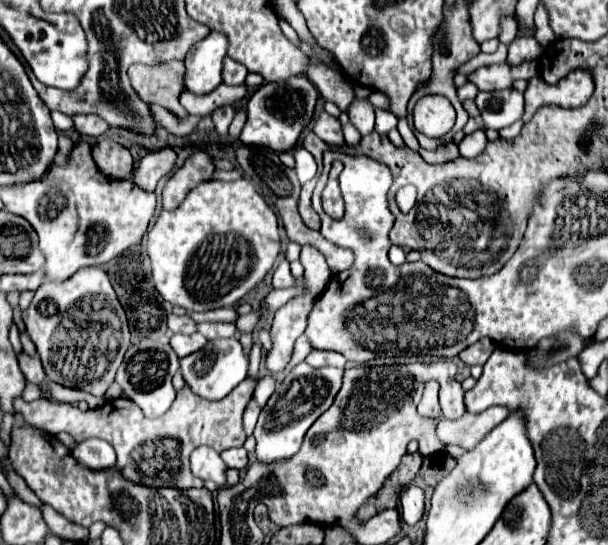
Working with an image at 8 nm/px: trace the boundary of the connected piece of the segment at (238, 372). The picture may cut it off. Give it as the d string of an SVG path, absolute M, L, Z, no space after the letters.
M235 337L209 341L207 347L195 351L195 355L187 355L185 359L181 359L181 373L187 385L205 399L227 397L247 377L247 371L249 371L249 357L245 355L243 345Z

